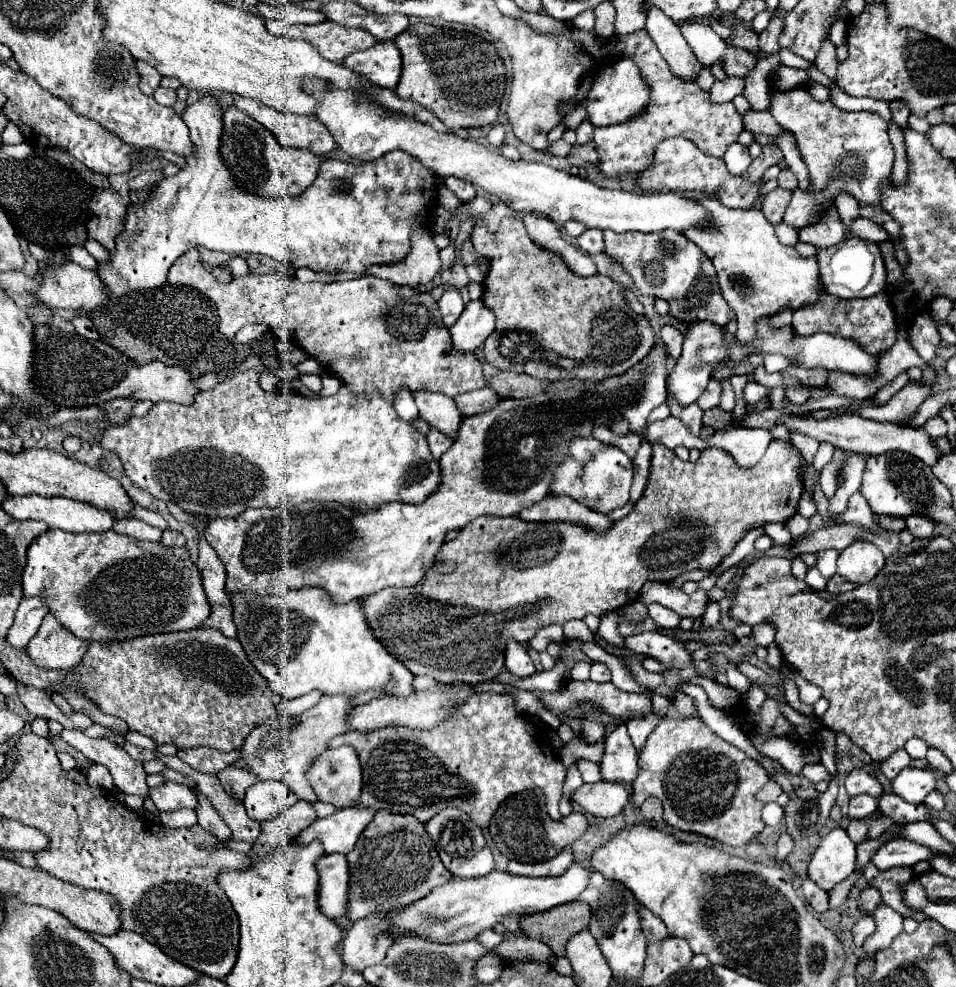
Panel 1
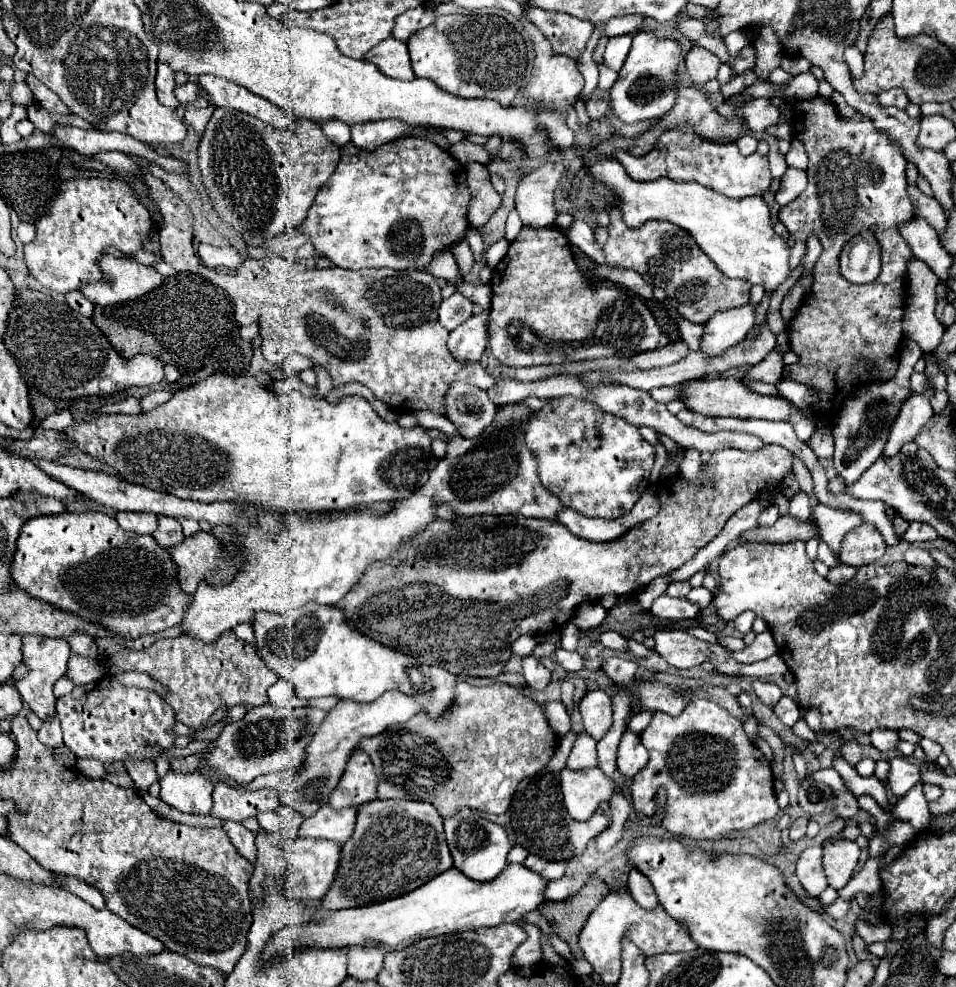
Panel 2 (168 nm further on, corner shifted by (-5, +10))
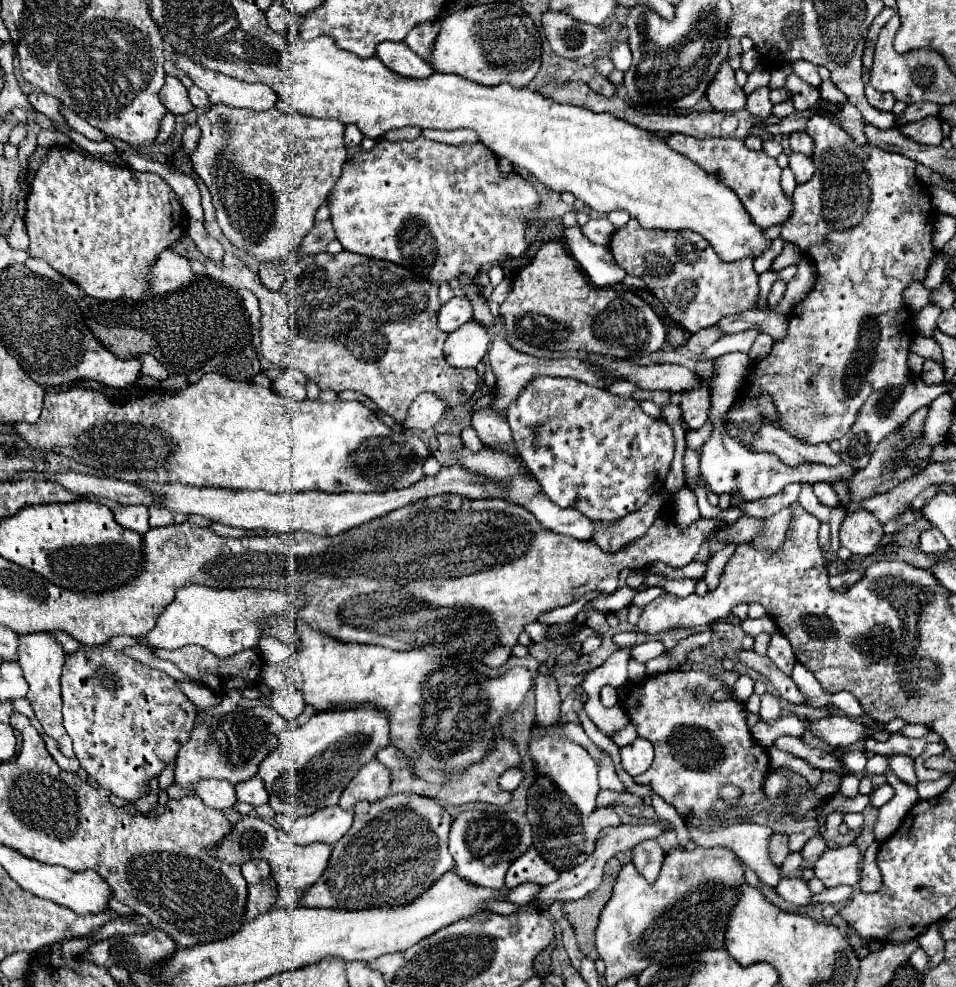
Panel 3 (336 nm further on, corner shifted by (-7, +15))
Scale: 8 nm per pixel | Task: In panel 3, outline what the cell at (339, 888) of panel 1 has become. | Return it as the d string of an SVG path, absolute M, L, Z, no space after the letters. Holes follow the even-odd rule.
M246 815L246 817L238 819L238 823L232 825L232 829L224 837L224 841L220 841L220 845L214 845L212 849L208 849L208 853L212 853L212 857L216 857L218 861L234 863L234 865L242 865L244 861L252 861L252 859L264 859L272 869L274 881L280 887L294 889L294 891L304 891L320 879L320 875L324 873L324 869L328 865L330 851L332 851L332 847L324 845L324 843L314 843L314 845L306 845L306 847L296 845L292 841L292 837L288 837L288 833L268 825L264 819L254 817L254 815Z

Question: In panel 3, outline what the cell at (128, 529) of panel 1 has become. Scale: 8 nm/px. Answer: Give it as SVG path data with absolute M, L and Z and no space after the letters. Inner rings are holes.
M118 505L116 509L112 509L112 513L114 513L114 519L122 527L138 531L140 535L150 529L150 525L148 525L148 507L144 507L144 505L130 505L130 507Z

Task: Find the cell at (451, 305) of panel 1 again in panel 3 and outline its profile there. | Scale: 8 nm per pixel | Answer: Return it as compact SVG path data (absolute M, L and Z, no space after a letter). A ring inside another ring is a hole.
M454 297L446 305L442 305L442 309L438 313L438 327L444 333L452 333L452 331L456 331L460 325L464 325L470 319L472 319L470 301Z

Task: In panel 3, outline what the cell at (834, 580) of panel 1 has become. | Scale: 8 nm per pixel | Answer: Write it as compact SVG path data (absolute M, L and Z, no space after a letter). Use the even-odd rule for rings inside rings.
M846 571L842 575L834 575L830 577L830 587L834 591L848 591L856 581L862 579L862 573L860 571Z

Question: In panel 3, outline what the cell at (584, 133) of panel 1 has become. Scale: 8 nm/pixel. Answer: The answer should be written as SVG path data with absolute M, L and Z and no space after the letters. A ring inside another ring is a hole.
M600 75L598 77L592 77L588 81L588 85L590 85L592 91L596 91L596 93L600 93L604 97L612 97L614 95L614 85L606 77L600 77Z

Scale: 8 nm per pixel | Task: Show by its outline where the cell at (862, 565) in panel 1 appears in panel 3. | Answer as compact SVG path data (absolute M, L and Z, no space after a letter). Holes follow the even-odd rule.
M866 509L848 513L840 523L840 543L856 555L872 555L882 537L882 525Z

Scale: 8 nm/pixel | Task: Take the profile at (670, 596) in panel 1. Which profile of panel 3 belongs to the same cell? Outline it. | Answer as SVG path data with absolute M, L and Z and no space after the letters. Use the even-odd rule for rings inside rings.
M664 579L662 587L664 587L664 591L668 591L676 597L688 597L690 593L694 593L696 581L694 579Z

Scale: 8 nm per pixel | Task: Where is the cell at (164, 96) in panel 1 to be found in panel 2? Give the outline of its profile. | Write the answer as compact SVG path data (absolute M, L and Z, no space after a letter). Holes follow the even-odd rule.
M186 82L186 84L182 84L182 86L176 86L176 88L174 88L174 94L176 94L176 98L178 98L182 104L186 104L186 102L190 102L190 100L196 100L196 98L198 98L198 84Z

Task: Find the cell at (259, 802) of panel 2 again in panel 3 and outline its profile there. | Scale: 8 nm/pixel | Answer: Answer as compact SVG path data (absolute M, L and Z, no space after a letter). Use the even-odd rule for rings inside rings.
M252 777L250 781L242 781L240 785L236 785L236 795L238 795L238 801L250 803L254 807L268 803L268 793L260 777Z

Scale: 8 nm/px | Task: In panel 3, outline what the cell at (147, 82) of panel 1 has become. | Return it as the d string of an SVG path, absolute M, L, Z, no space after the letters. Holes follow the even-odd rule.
M166 77L166 83L160 91L160 99L164 107L174 115L186 115L194 109L194 105L188 99L188 89L176 77Z

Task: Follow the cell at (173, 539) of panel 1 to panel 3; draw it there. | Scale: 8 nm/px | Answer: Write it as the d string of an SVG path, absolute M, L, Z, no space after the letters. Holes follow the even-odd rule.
M150 507L150 527L162 527L162 525L172 525L172 523L184 523L188 521L188 515L172 513L164 507Z

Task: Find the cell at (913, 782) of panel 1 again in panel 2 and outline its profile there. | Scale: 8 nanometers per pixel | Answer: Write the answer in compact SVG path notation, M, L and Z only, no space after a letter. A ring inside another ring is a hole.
M892 758L890 762L890 776L888 776L888 788L896 796L904 796L910 788L920 784L920 770L916 764L908 762L906 758Z

